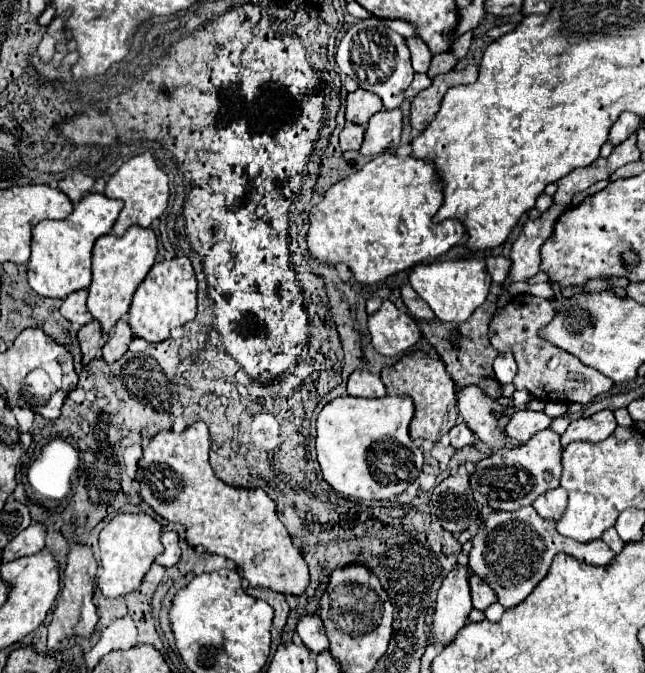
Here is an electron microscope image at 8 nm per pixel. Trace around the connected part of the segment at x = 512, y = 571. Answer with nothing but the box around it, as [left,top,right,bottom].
[469,506,615,608]

